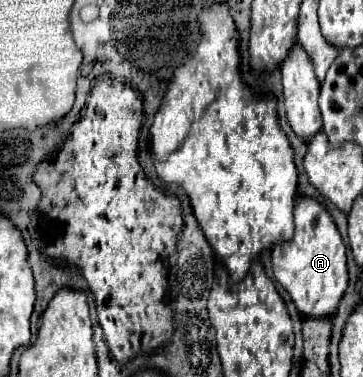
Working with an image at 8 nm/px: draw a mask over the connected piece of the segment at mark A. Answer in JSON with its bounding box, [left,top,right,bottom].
[271,196,347,318]

